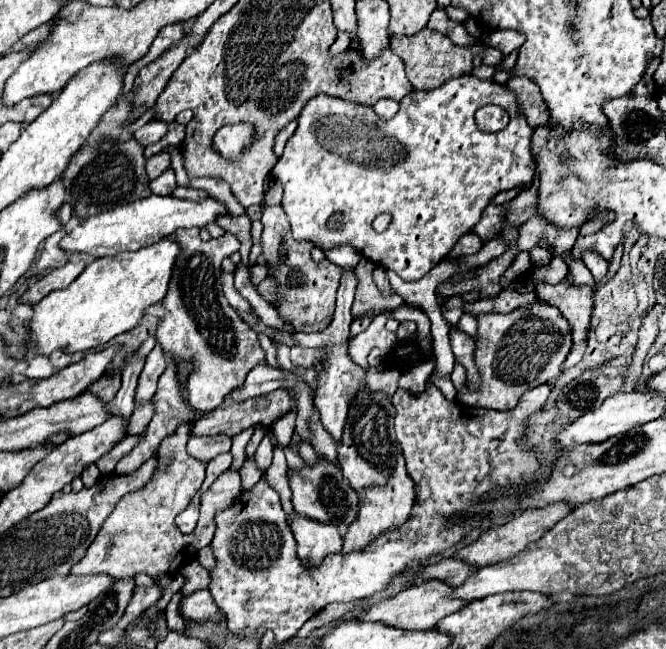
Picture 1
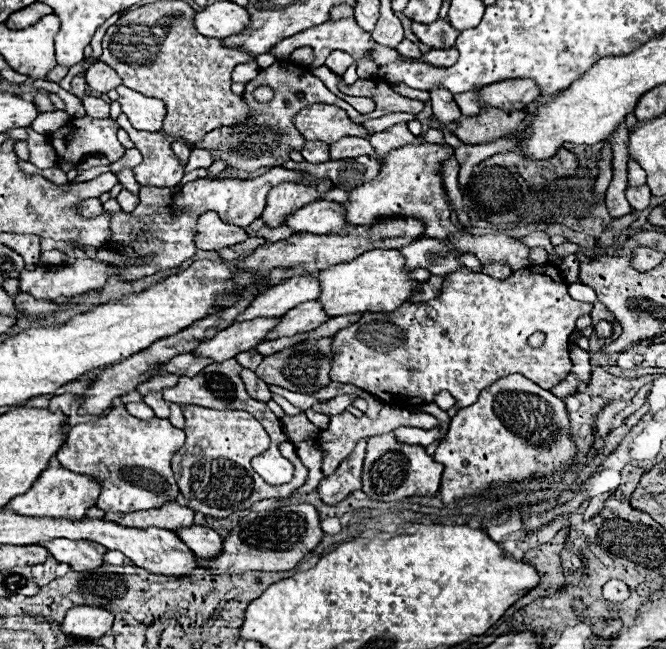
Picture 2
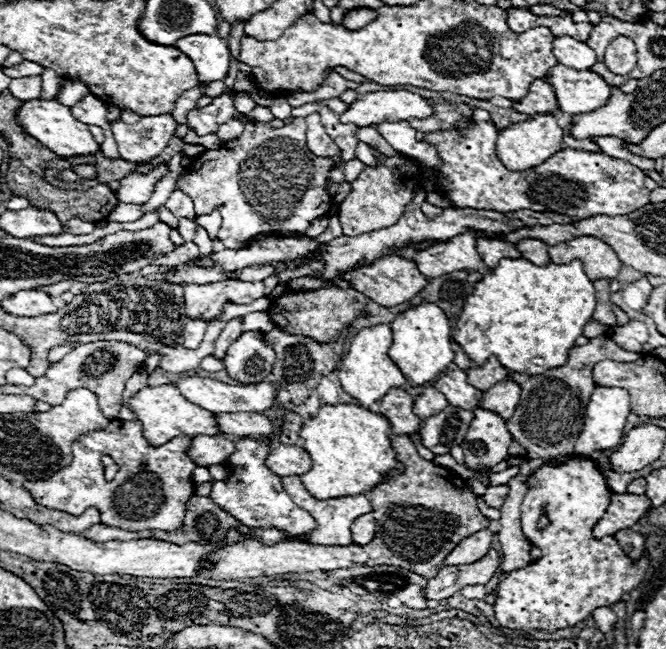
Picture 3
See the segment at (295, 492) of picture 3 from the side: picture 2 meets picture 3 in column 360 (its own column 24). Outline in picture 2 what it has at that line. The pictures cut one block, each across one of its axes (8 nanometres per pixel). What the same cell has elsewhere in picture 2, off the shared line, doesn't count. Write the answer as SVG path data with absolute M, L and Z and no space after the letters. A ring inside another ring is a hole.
M50 468L40 474L40 478L34 482L34 486L26 494L18 496L16 500L10 500L4 506L4 510L14 510L16 514L22 514L22 516L80 520L86 516L86 510L96 504L98 496L100 496L100 484L94 478L74 474L66 468Z

